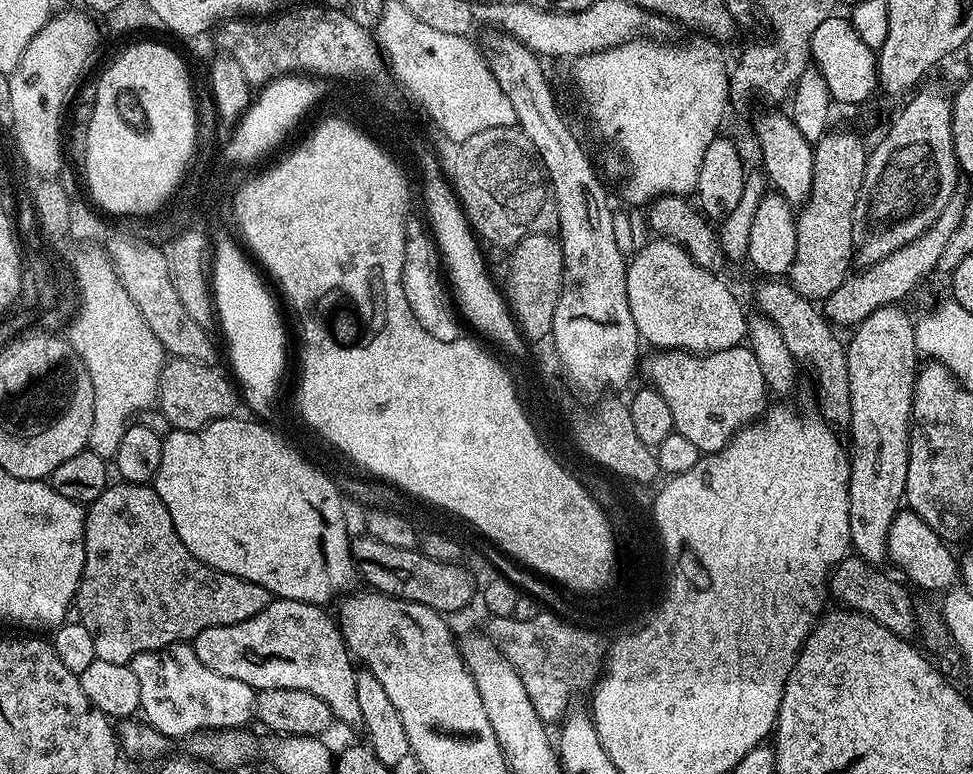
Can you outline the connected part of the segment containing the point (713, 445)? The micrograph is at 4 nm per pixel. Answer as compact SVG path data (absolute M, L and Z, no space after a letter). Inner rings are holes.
M741 346L707 354L656 350L651 354L653 356L649 360L647 357L643 361L642 376L644 372L645 378L648 379L645 381L655 388L658 394L662 394L662 398L666 398L666 406L670 406L673 429L681 432L686 438L690 438L690 442L698 446L700 453L721 452L727 444L731 444L732 437L741 428L759 421L764 415L770 393L768 384L764 381L762 366L758 366L758 358L754 358L751 348Z

